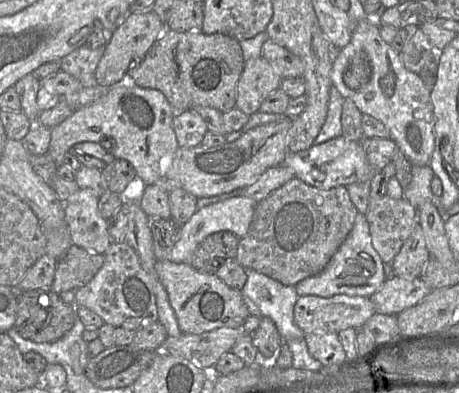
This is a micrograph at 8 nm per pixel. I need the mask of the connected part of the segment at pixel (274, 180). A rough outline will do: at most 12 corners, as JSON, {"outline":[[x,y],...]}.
{"outline":[[284,164],[267,169],[254,183],[240,190],[259,203],[295,178]]}

